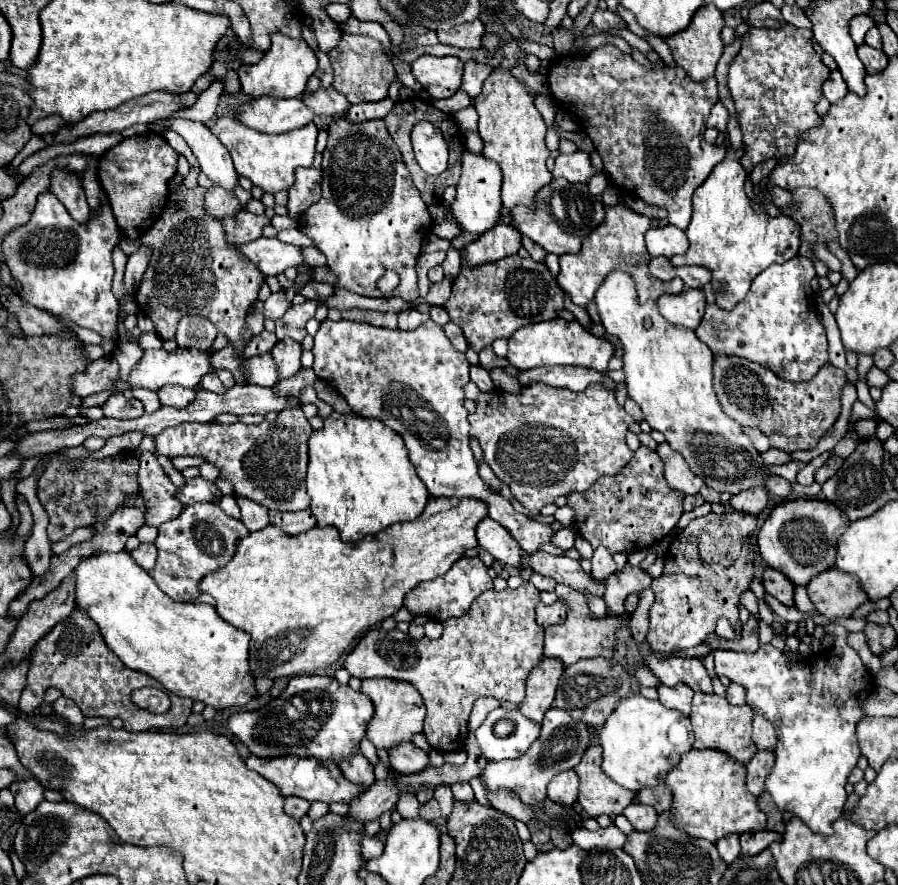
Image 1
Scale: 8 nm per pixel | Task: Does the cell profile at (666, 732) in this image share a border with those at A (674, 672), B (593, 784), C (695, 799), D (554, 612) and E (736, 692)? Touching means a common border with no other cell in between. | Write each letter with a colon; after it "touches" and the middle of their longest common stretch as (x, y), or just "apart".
A: apart
B: touches (607, 775)
C: touches (676, 763)
D: apart
E: apart

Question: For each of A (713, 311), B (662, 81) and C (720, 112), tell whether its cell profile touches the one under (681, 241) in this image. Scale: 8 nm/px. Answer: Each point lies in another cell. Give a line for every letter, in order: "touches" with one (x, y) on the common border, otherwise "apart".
A: apart
B: touches (676, 227)
C: apart

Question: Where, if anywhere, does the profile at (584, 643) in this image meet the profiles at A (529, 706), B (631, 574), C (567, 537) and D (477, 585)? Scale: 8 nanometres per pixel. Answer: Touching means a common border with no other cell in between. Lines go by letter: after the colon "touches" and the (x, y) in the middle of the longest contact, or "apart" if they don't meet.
A: touches (555, 658)
B: touches (619, 614)
C: apart
D: apart

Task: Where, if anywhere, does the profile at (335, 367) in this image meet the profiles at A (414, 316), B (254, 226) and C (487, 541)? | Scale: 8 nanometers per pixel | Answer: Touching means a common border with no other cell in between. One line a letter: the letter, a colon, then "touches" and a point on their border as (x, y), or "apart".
A: touches (415, 328)
B: apart
C: touches (505, 529)

